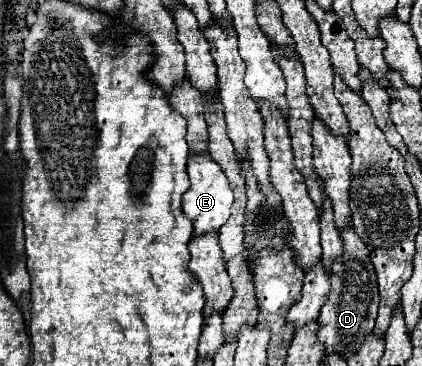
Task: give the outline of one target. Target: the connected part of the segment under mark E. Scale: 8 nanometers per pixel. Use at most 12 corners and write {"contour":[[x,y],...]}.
{"contour":[[191,155],[183,213],[193,235],[217,233],[233,191],[221,167]]}

